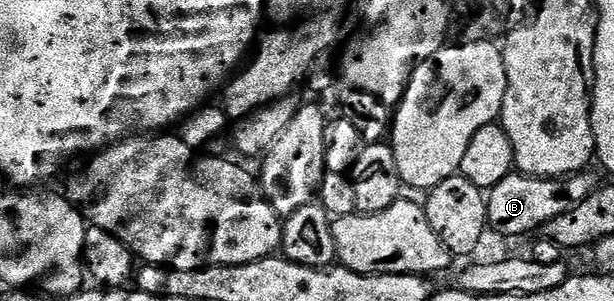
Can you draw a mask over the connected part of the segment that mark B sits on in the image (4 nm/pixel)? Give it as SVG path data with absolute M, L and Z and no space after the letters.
M512 172L501 180L501 184L486 191L488 227L507 238L519 238L534 230L542 231L553 220L557 220L557 216L565 216L565 212L573 212L577 204L589 200L596 189L597 183L591 172L568 174L566 178L534 178Z

